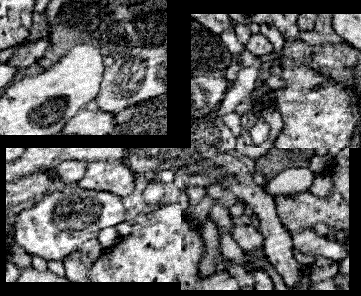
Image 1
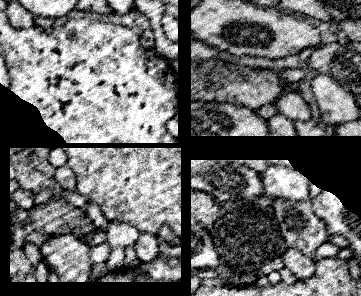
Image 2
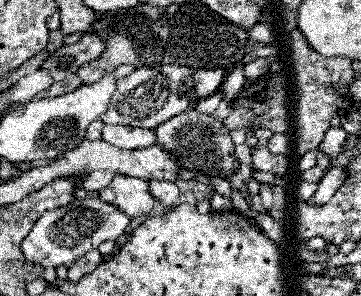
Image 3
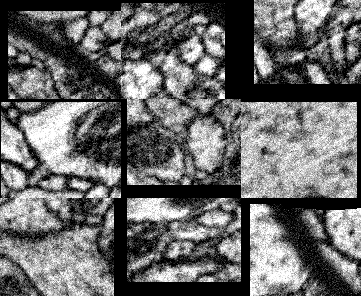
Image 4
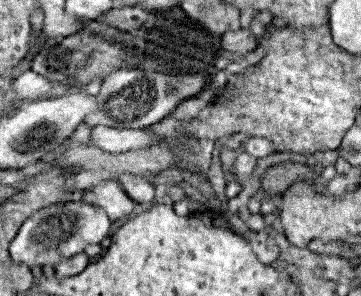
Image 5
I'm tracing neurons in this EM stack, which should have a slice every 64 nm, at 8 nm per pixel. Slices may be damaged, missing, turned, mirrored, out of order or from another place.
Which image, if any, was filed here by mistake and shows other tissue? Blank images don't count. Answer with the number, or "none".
4

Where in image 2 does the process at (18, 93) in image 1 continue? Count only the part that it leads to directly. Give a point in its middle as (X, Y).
(239, 28)

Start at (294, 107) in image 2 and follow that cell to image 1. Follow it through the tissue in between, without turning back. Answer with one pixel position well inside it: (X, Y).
(68, 171)

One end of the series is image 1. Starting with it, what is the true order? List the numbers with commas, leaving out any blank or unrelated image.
1, 3, 5, 2

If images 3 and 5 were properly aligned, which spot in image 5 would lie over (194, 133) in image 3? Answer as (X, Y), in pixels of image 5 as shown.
(181, 135)

